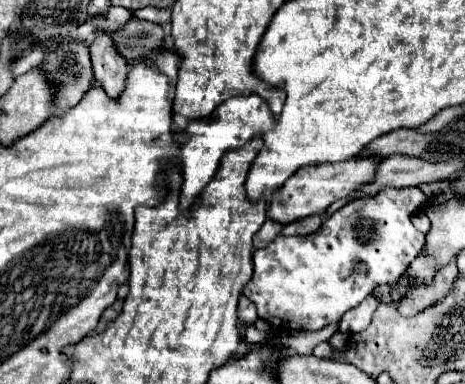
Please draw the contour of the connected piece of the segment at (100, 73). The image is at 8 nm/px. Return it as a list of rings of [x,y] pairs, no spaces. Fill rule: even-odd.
[[[95,33],[93,43],[89,45],[89,55],[93,63],[95,79],[103,85],[109,97],[119,97],[125,87],[125,75],[127,75],[127,61],[119,57],[119,51],[115,45],[111,45],[109,33]]]

